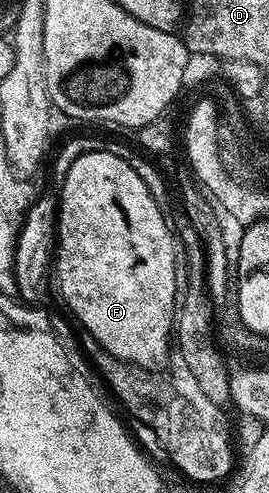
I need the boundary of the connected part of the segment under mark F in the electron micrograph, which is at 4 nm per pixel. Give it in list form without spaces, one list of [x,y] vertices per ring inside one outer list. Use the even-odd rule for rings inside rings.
[[[86,149],[85,154],[79,156],[71,164],[70,170],[63,174],[63,179],[65,179],[65,183],[61,186],[61,202],[59,198],[59,237],[55,242],[55,256],[61,260],[61,281],[55,286],[57,290],[65,289],[67,310],[70,310],[77,317],[78,324],[83,328],[82,331],[97,341],[106,354],[115,356],[134,366],[144,367],[152,372],[164,367],[171,358],[171,339],[175,334],[175,311],[178,309],[177,291],[179,291],[179,285],[176,282],[176,266],[179,263],[179,250],[175,245],[174,231],[164,223],[160,209],[153,199],[153,194],[147,188],[147,184],[143,184],[139,172],[135,172],[128,157],[120,158],[105,149],[101,151]]]

